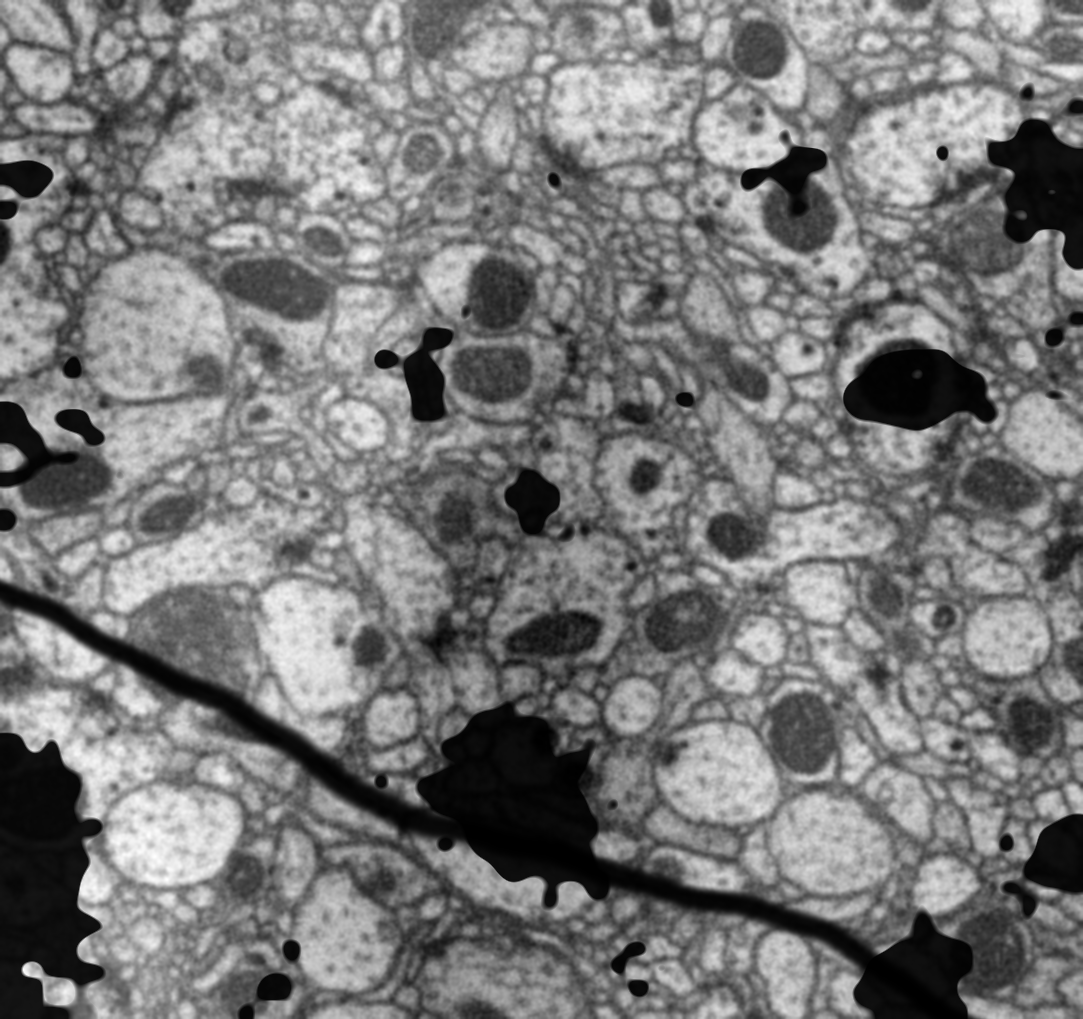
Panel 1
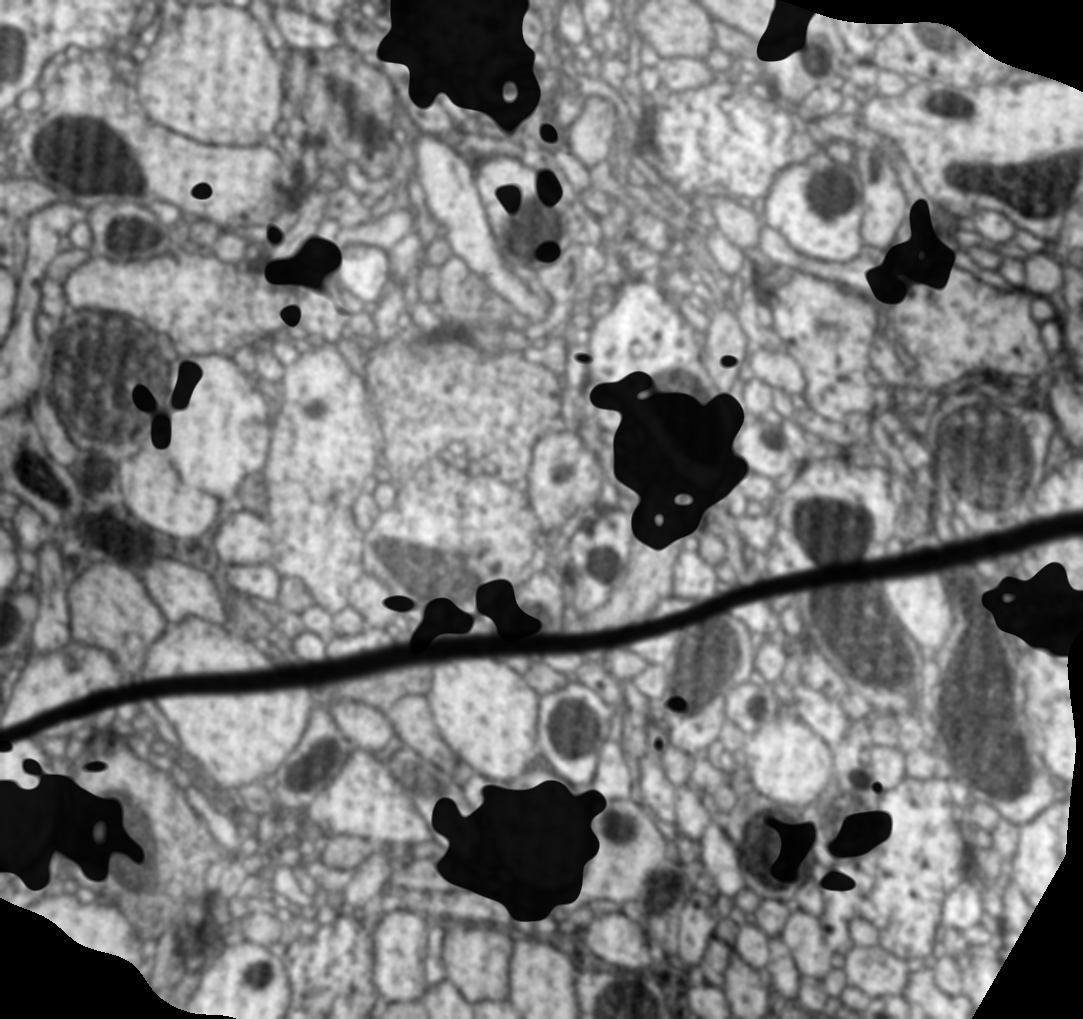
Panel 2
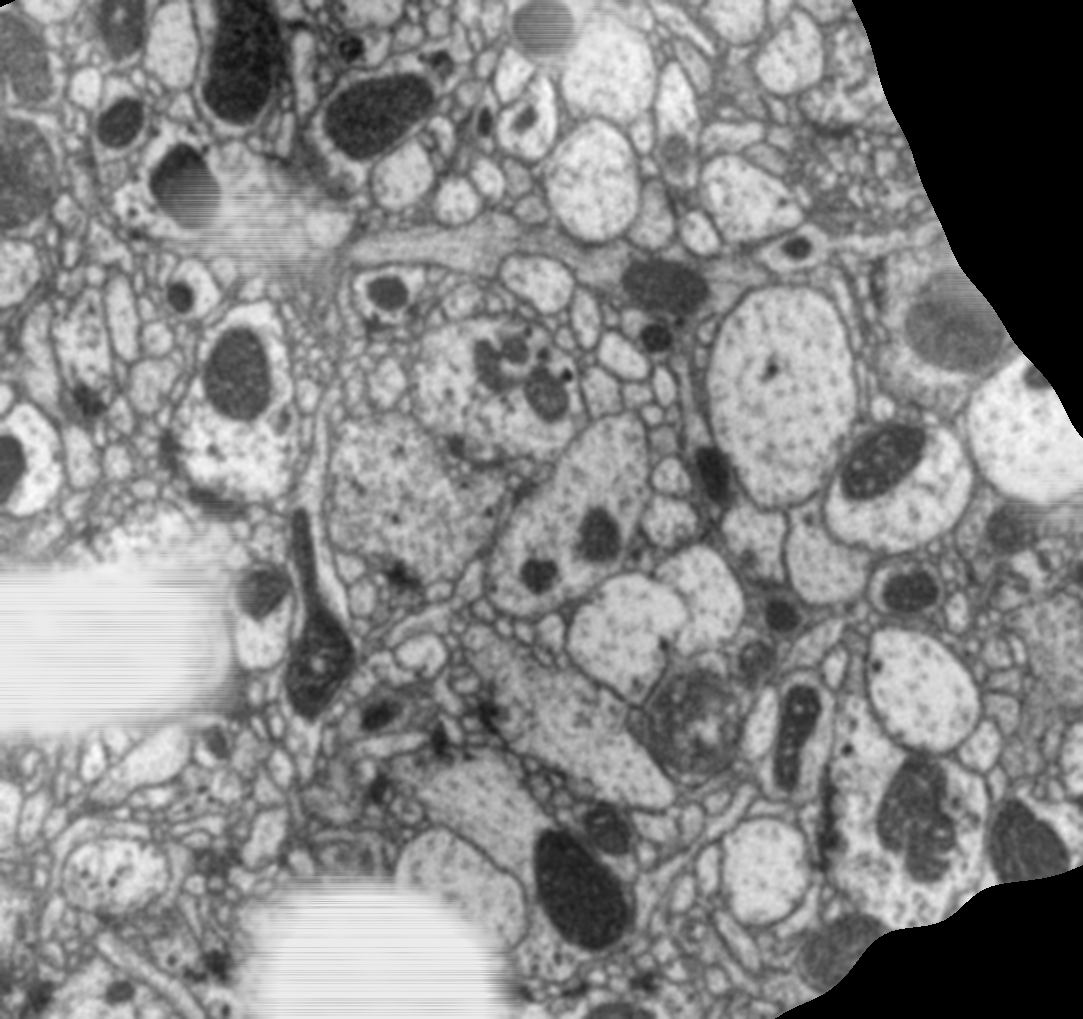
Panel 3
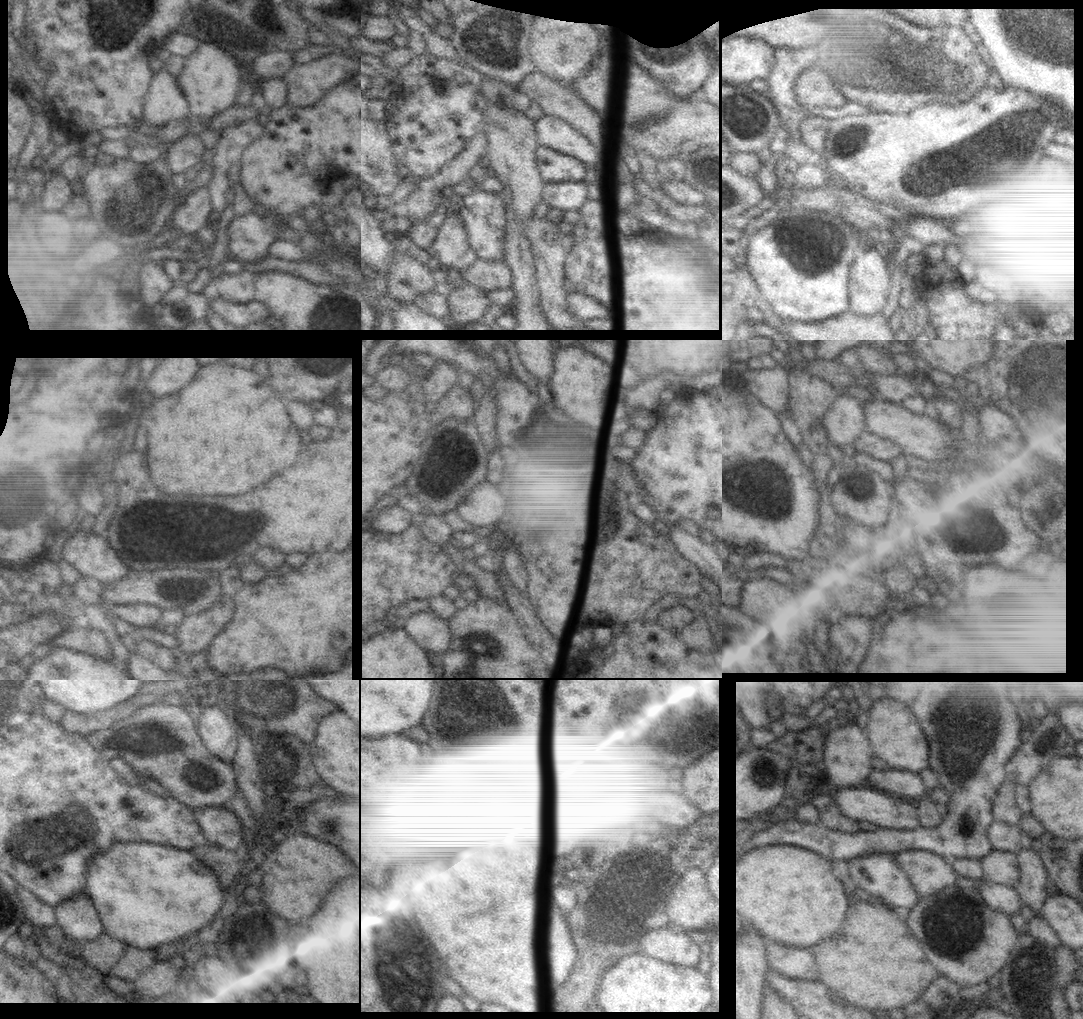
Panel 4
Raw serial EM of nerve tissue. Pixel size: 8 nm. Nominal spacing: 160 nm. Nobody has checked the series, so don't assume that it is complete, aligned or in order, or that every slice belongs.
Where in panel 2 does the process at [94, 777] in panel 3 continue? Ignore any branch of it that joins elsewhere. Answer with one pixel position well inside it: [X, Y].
[597, 10]

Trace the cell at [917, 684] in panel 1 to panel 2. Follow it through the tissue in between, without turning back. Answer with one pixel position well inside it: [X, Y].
[678, 764]

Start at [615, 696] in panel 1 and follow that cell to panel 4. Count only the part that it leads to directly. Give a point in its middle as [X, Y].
[746, 786]

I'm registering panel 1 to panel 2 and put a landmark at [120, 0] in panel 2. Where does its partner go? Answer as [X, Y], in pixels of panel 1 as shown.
[24, 316]

